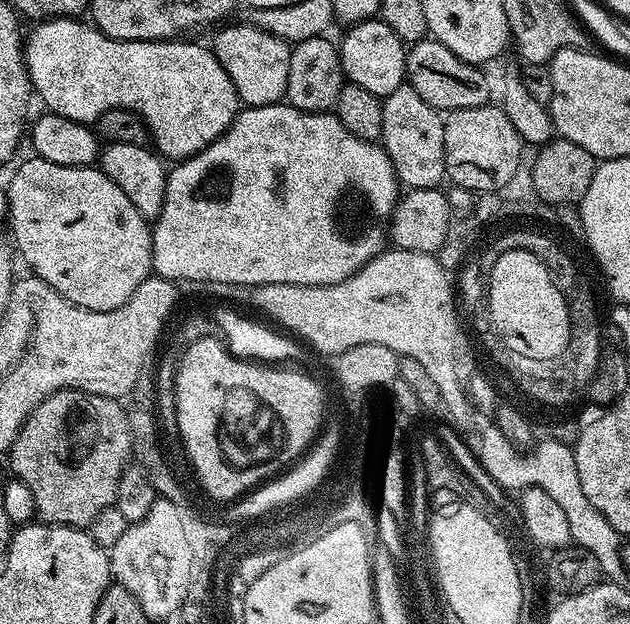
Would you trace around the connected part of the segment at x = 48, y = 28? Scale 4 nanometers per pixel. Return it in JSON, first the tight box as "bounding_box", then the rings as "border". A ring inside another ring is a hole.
{"bounding_box":[25,17,241,161],"border":[[[75,17],[65,19],[44,19],[36,22],[35,27],[25,39],[25,58],[27,60],[27,72],[31,78],[31,86],[34,94],[44,103],[46,110],[53,115],[63,115],[66,119],[72,119],[78,123],[88,125],[94,124],[96,119],[101,117],[101,113],[105,113],[109,109],[125,109],[131,111],[134,115],[138,115],[147,125],[150,142],[153,144],[154,150],[158,152],[164,160],[182,161],[190,155],[195,155],[201,149],[205,149],[213,141],[220,139],[227,130],[230,129],[231,123],[235,120],[236,115],[241,110],[239,102],[239,94],[235,91],[233,81],[229,81],[229,73],[225,73],[225,69],[221,69],[221,65],[217,61],[214,50],[210,46],[202,47],[199,43],[183,43],[187,41],[156,41],[154,39],[111,39],[100,31],[98,27],[90,22],[84,23]]]}

